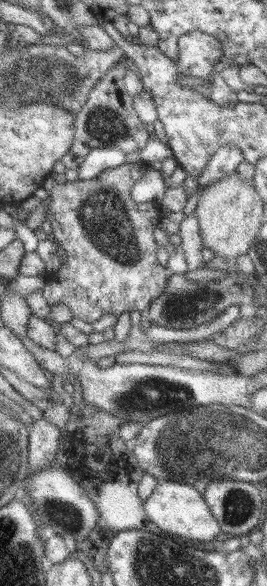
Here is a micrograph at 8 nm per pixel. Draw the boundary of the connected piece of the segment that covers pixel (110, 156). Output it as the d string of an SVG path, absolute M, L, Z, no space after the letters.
M115 147L90 149L76 168L76 180L85 181L97 177L104 170L125 164L125 153Z

